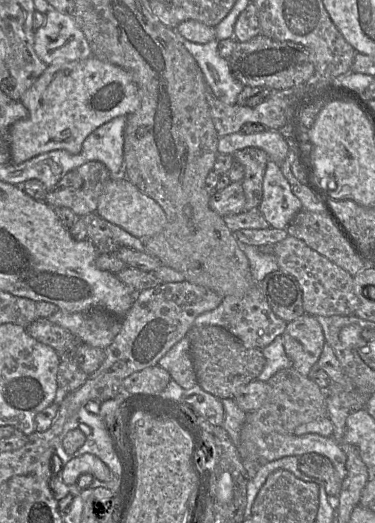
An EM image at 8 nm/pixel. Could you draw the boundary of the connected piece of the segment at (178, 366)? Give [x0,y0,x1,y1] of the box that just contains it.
[158,335,198,389]

